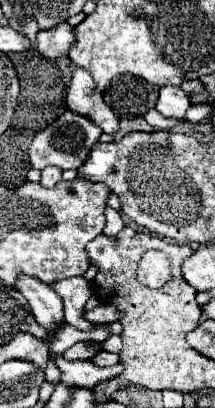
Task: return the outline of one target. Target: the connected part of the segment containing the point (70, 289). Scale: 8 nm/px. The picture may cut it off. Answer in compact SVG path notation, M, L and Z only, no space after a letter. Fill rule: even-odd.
M71 277L57 281L56 285L52 285L52 287L60 293L68 323L82 331L90 329L92 323L88 323L84 319L84 305L86 305L88 297L94 293L92 283L86 281L84 277Z

